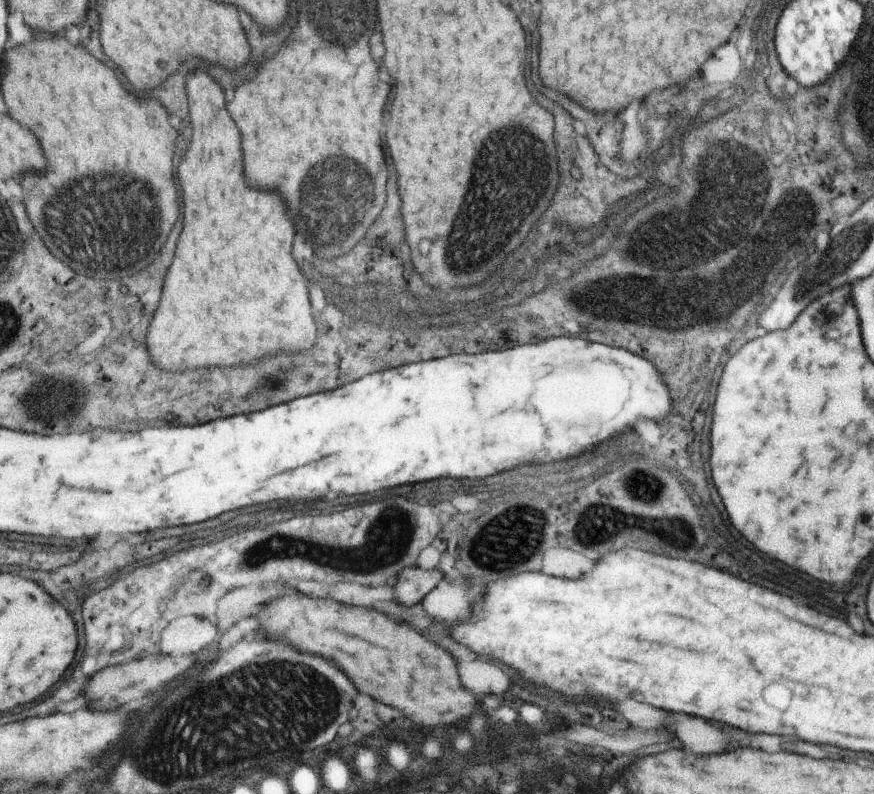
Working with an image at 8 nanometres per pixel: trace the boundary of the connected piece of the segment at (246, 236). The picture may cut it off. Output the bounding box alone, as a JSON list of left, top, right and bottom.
[148,72,319,373]

